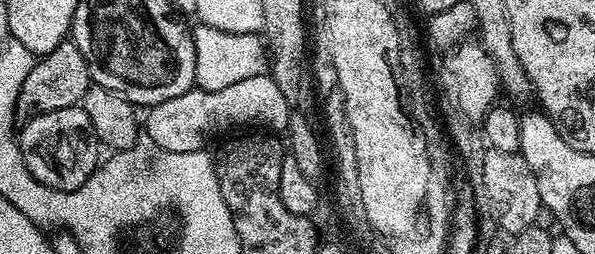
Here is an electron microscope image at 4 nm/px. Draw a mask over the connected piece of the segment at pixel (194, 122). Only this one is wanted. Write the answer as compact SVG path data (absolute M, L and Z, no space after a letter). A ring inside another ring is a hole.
M270 73L258 74L237 80L237 84L229 84L229 88L220 90L192 88L181 96L173 96L173 100L165 100L150 107L146 111L145 134L146 137L147 134L151 137L148 139L152 145L165 152L193 152L204 149L210 138L215 138L222 130L231 130L234 126L266 128L271 132L286 131L293 120L291 106L292 103L283 95L281 88L277 88Z

